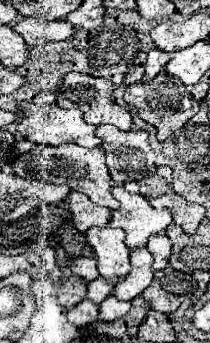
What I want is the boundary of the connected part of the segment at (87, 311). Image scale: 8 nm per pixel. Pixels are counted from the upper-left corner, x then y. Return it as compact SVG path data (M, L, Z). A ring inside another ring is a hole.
M84 298L82 302L78 302L76 308L68 310L68 320L74 326L86 326L86 324L96 322L98 320L98 304L94 304L92 300Z

